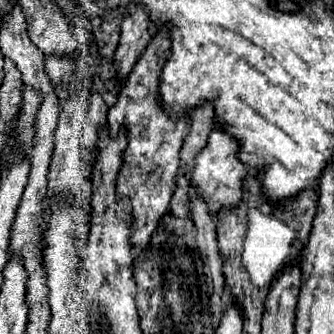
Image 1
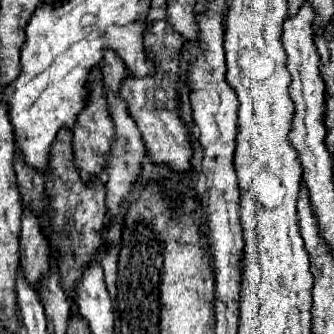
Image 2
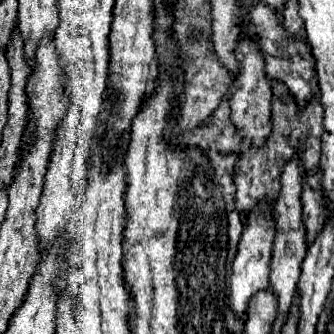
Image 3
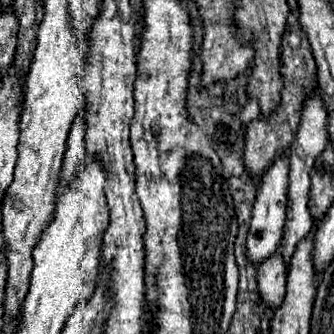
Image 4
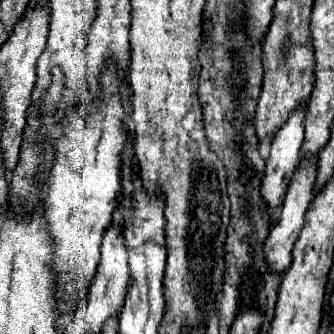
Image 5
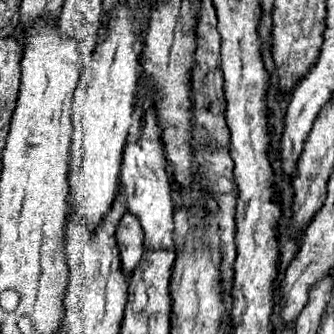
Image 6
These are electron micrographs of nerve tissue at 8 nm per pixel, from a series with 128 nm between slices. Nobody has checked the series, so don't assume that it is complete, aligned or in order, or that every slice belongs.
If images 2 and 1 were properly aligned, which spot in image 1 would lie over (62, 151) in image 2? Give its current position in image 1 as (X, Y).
(271, 153)

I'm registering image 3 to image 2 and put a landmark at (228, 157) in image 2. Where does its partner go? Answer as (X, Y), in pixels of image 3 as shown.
(105, 157)

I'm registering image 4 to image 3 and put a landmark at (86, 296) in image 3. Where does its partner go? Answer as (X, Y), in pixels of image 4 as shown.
(84, 298)

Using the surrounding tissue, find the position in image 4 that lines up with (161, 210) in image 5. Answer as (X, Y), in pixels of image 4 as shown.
(163, 212)

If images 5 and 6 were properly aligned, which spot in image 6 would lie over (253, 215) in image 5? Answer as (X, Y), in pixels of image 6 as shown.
(258, 217)

